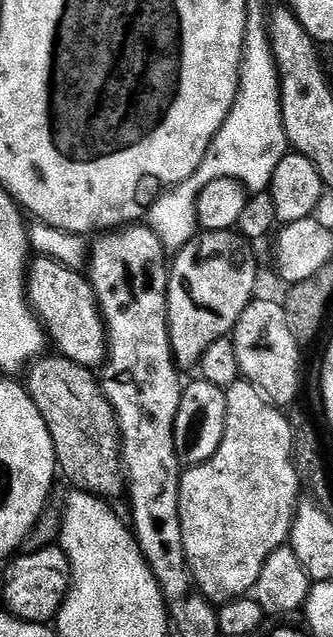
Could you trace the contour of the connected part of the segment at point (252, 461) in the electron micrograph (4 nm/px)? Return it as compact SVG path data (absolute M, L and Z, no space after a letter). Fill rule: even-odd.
M240 378L232 388L226 389L227 425L225 426L225 434L221 438L221 446L217 450L217 454L213 454L213 458L209 458L209 462L205 462L201 466L193 466L186 469L179 477L179 517L181 518L181 534L183 535L187 567L191 570L194 587L210 604L216 606L225 605L230 600L242 600L250 593L247 592L250 588L252 591L258 585L261 578L261 570L265 566L267 559L278 548L284 547L288 543L291 534L291 523L295 517L295 509L301 500L301 497L299 497L301 481L299 472L295 468L295 457L293 455L295 450L295 432L291 428L290 419L286 415L283 417L258 391L262 392L252 381L246 378Z

